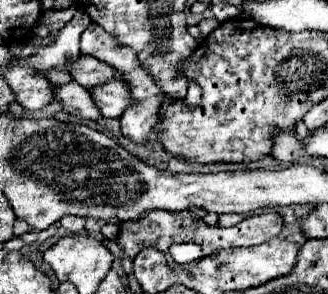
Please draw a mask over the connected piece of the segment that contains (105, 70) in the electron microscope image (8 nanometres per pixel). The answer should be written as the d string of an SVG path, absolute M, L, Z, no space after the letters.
M79 56L77 64L73 64L71 76L81 86L93 88L93 86L105 84L107 80L113 80L115 78L115 70L109 64L97 60L93 56Z

